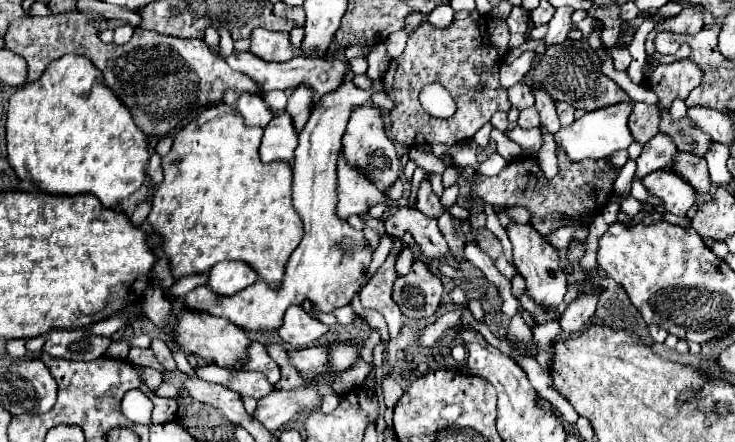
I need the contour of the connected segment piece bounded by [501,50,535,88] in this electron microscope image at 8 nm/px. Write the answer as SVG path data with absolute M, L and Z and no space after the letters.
M529 50L529 52L523 52L513 64L501 66L501 86L503 88L511 88L513 84L521 82L525 78L525 74L533 66L533 58L535 58L535 52Z

